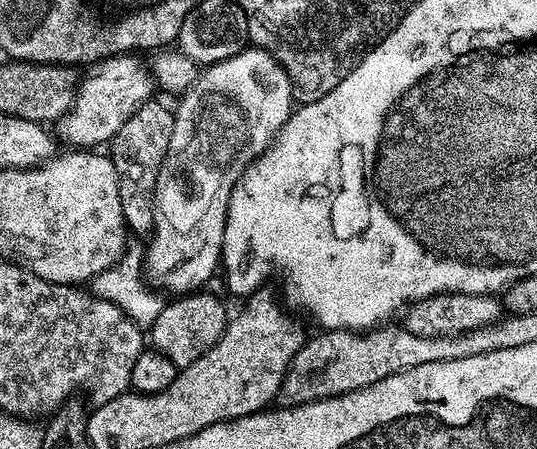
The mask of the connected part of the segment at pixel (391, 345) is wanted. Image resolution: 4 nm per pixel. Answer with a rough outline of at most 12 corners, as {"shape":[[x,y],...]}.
{"shape":[[319,332],[283,378],[288,407],[437,362],[417,334]]}

